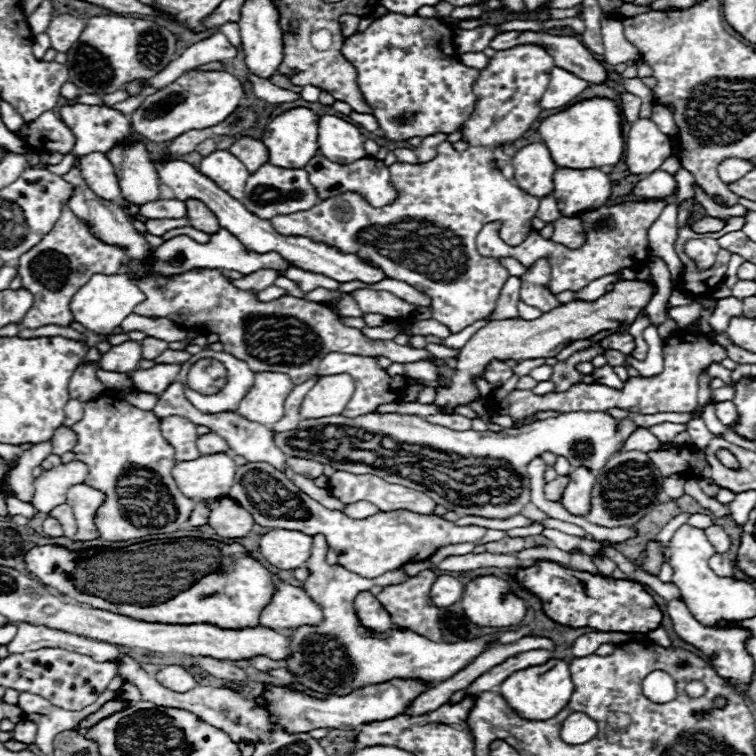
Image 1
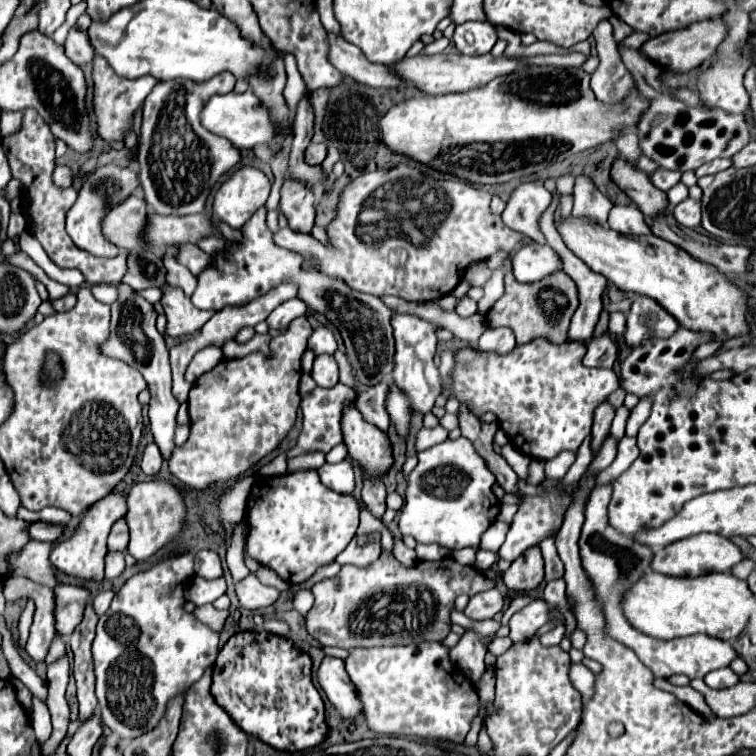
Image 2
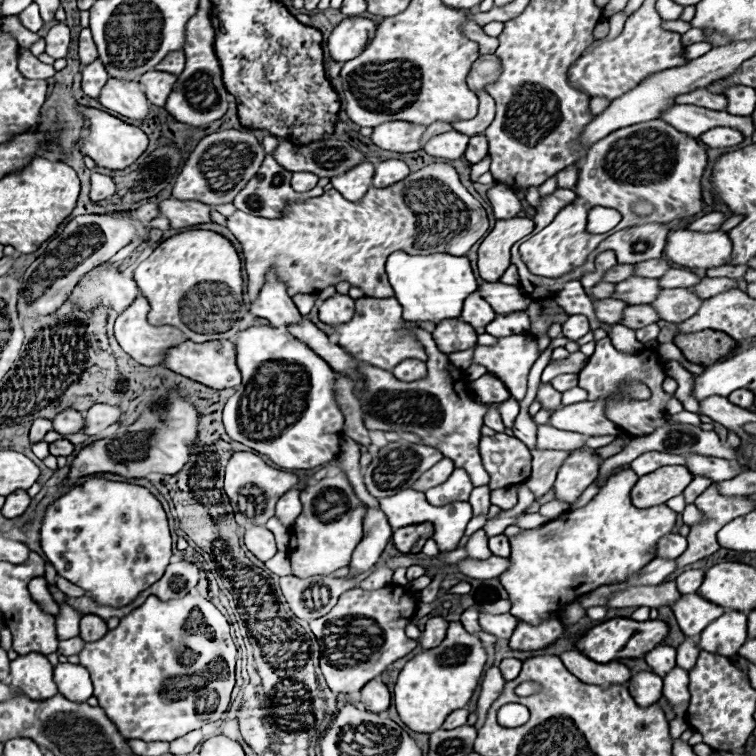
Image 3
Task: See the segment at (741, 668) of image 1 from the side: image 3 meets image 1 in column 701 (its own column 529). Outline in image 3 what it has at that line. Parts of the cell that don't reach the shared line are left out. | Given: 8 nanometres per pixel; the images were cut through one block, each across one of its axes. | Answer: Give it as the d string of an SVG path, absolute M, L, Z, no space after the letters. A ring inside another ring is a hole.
M558 616L546 618L538 626L532 626L532 624L526 624L520 620L510 638L510 646L514 650L524 650L524 652L540 650L540 648L546 648L548 644L556 642L562 636L562 632L564 632L564 624L560 622Z

